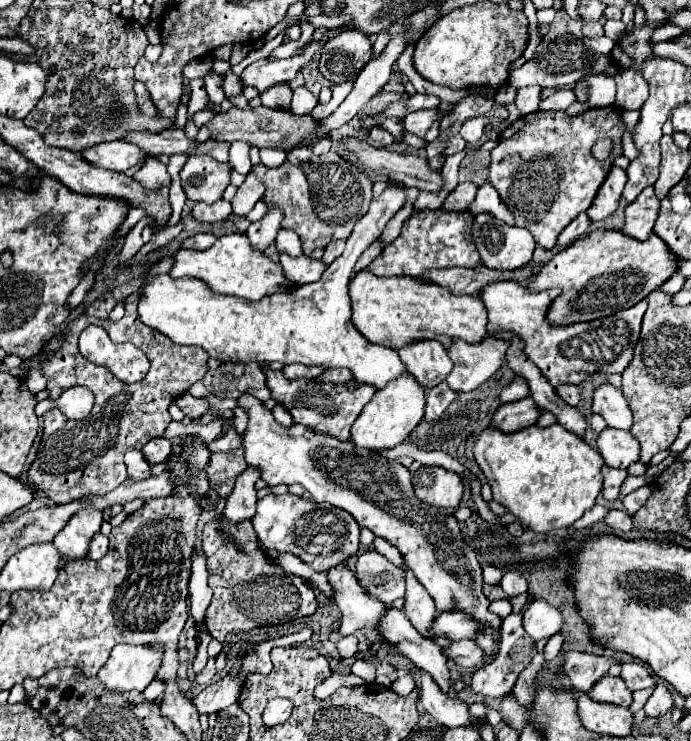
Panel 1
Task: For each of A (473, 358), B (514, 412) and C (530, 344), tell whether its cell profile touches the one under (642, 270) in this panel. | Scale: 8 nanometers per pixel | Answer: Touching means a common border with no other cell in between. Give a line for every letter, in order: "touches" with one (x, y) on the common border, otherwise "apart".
A: apart
B: apart
C: touches (552, 301)

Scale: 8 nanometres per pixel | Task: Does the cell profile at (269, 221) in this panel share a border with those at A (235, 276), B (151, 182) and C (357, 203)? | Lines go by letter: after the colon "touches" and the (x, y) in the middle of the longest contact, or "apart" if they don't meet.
A: touches (250, 244)
B: apart
C: touches (278, 210)

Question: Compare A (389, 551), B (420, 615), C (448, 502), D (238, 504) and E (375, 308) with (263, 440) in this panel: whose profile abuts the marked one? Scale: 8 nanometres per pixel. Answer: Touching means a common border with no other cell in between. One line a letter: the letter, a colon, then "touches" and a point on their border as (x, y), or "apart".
A: touches (392, 544)
B: touches (422, 585)
C: touches (425, 502)
D: touches (256, 467)
E: apart

